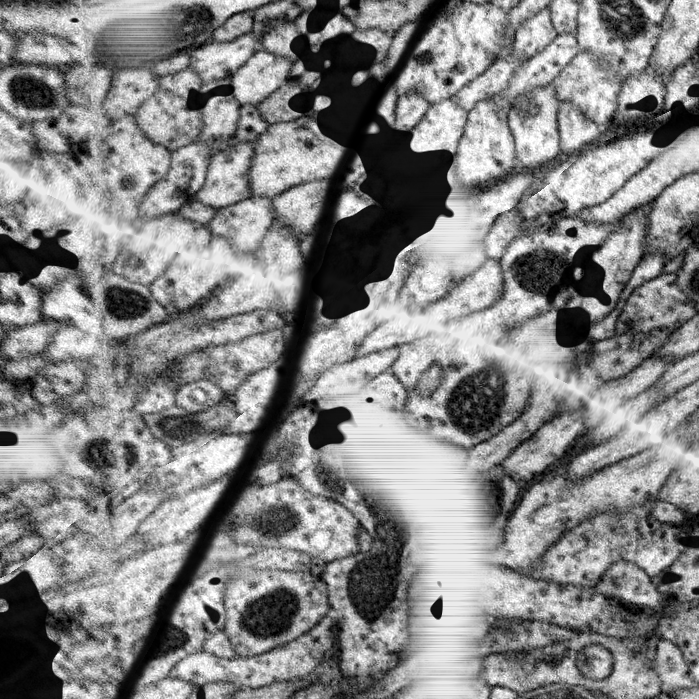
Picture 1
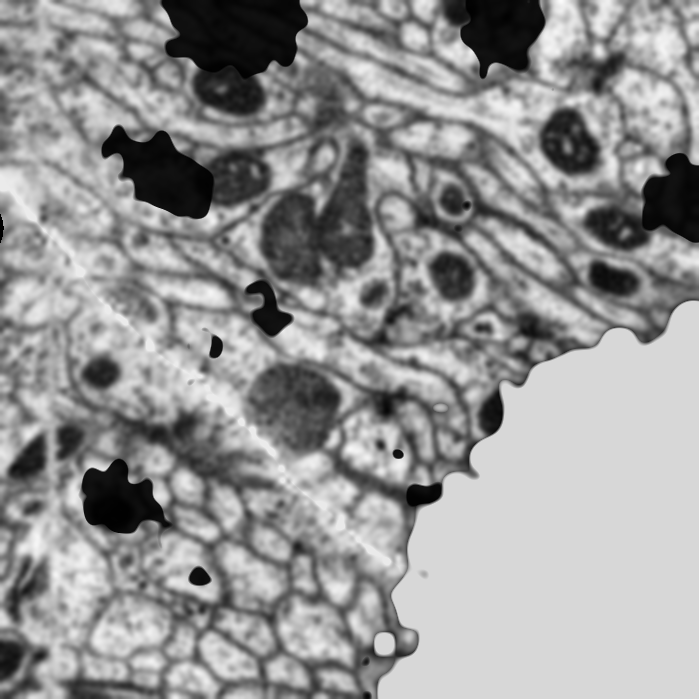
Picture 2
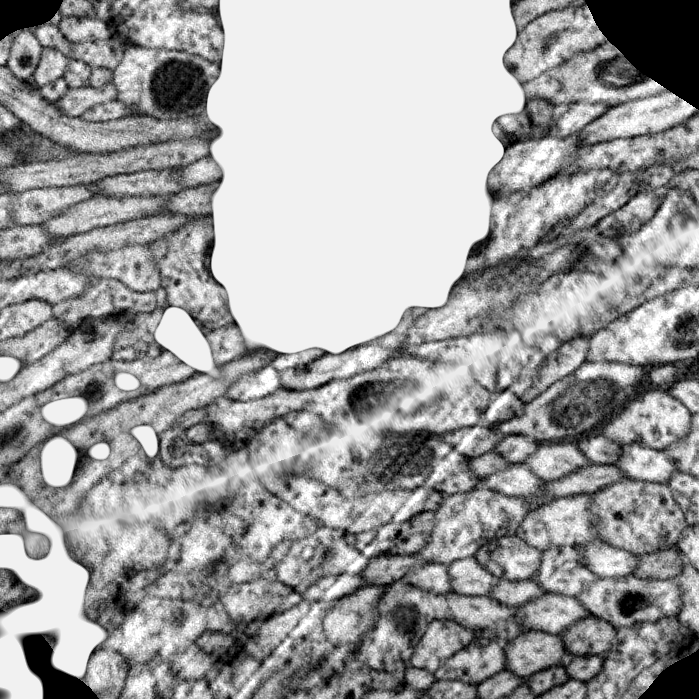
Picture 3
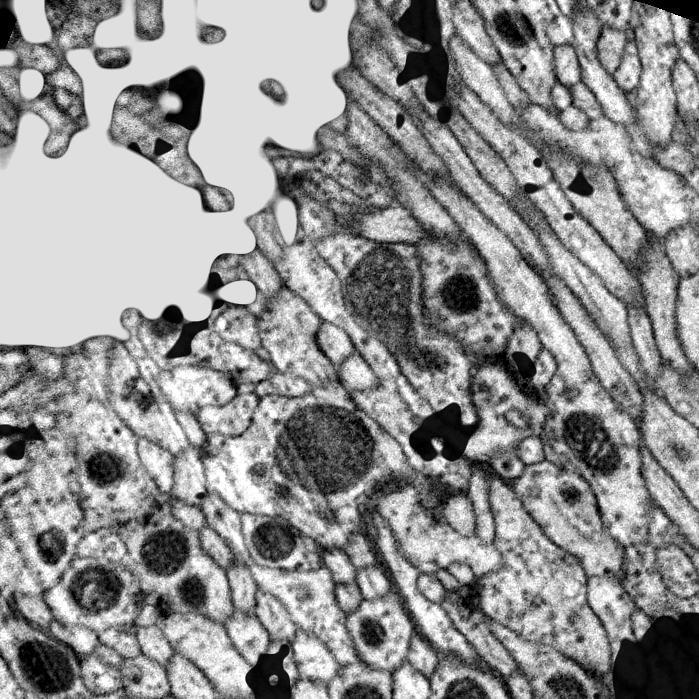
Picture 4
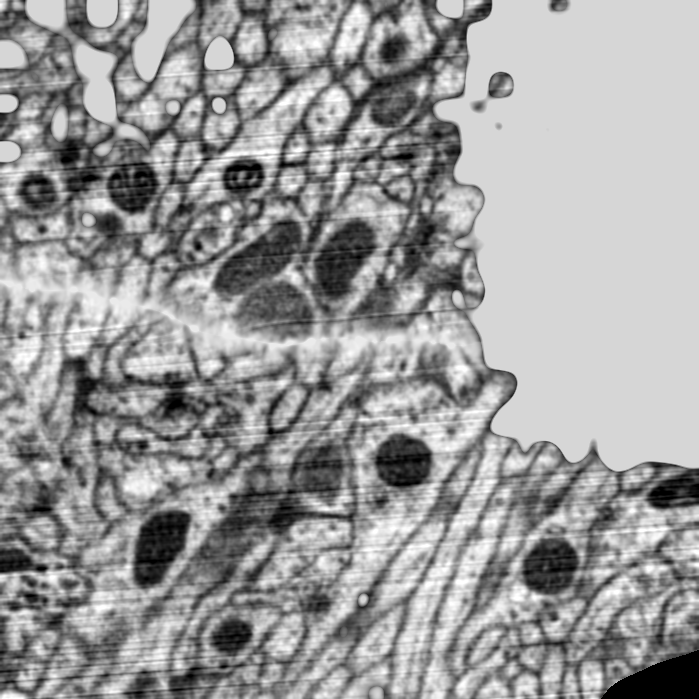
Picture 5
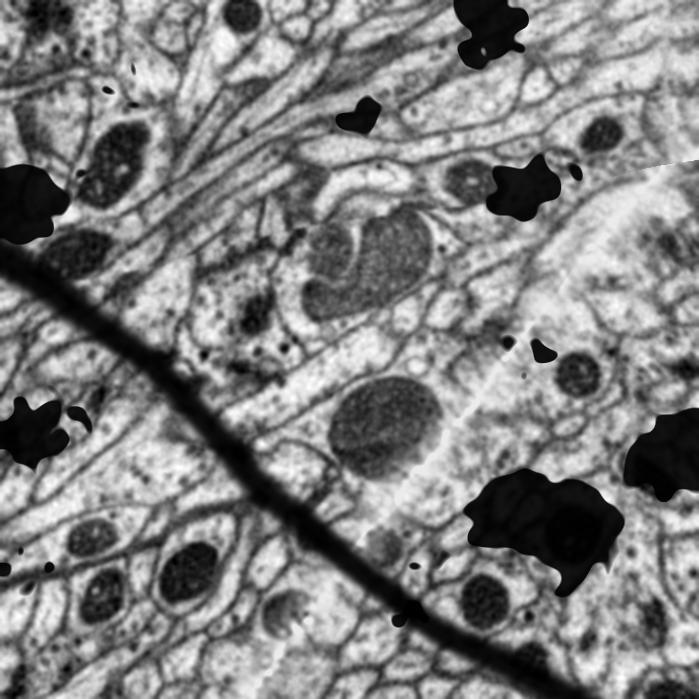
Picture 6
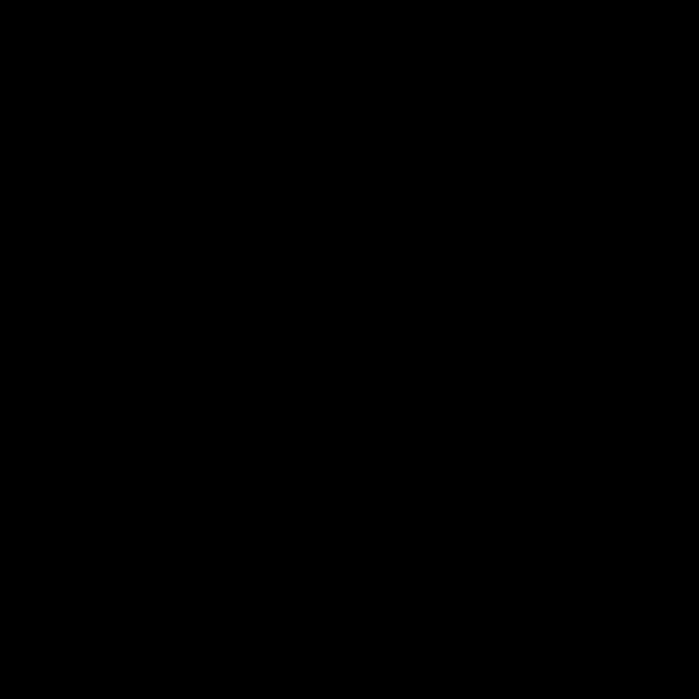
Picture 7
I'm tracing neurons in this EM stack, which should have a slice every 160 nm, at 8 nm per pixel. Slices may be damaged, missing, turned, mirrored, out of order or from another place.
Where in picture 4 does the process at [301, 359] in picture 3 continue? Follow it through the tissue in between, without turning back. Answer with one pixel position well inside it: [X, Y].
[498, 392]

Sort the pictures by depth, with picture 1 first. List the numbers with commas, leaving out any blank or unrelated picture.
1, 2, 6, 4, 5, 3

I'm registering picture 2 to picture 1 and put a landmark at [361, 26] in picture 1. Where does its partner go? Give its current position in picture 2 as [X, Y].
[326, 690]

